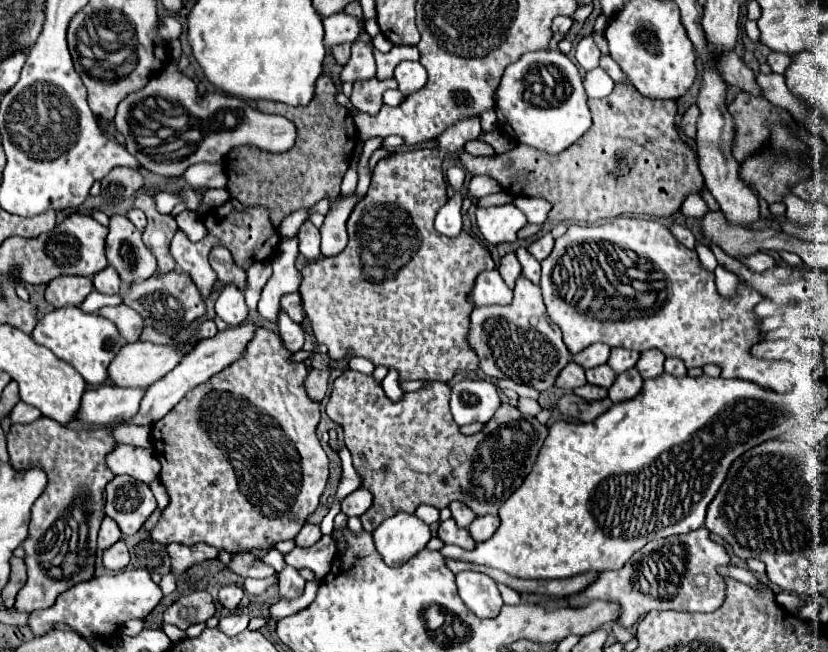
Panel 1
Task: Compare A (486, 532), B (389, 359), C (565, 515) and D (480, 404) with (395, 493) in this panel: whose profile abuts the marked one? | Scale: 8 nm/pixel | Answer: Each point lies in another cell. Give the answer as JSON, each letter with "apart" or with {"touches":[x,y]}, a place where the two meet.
{"A":{"touches":[488,514]},"B":{"touches":[438,380]},"C":{"touches":[528,472]},"D":{"touches":[450,410]}}

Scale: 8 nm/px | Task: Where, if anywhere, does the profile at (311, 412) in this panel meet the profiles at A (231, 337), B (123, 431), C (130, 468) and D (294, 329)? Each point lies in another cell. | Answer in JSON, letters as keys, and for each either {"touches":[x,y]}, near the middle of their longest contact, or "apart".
{"A":{"touches":[209,377]},"B":{"touches":[150,436]},"C":{"touches":[158,461]},"D":{"touches":[285,344]}}

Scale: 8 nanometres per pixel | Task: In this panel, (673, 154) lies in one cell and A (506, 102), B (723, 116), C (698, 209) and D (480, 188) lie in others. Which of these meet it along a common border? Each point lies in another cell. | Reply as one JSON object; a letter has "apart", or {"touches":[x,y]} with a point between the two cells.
{"A":{"touches":[570,144]},"B":{"touches":[699,168]},"C":{"touches":[686,196]},"D":{"touches":[491,178]}}

